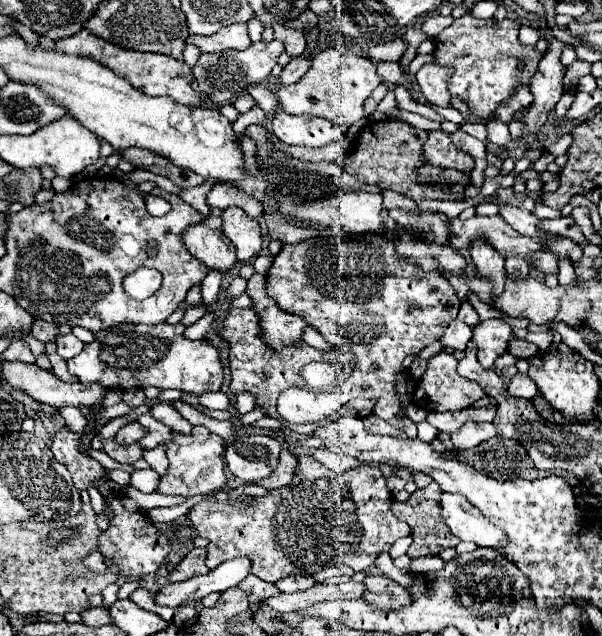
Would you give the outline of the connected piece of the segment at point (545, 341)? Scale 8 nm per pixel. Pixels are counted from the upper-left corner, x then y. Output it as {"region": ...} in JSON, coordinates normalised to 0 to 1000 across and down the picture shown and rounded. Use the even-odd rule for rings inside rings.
{"region":[[[879,522],[879,525],[875,525],[875,535],[885,538],[885,541],[892,541],[895,547],[902,547],[902,550],[899,550],[902,560],[905,560],[905,557],[912,553],[912,547],[915,547],[915,525],[909,525],[909,522],[892,522],[892,525]]]}

